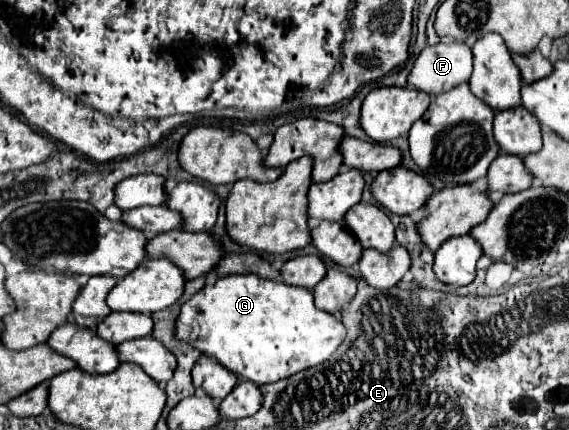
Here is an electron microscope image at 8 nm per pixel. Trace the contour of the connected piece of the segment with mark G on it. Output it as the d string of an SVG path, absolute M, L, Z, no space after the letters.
M227 275L217 279L213 285L205 285L181 307L181 313L175 321L177 339L191 343L191 347L197 347L201 353L213 357L237 377L243 377L257 385L275 383L279 379L291 377L301 369L327 361L343 341L343 333L345 329L339 317L315 307L311 289L291 287L283 281L261 279L257 275Z

